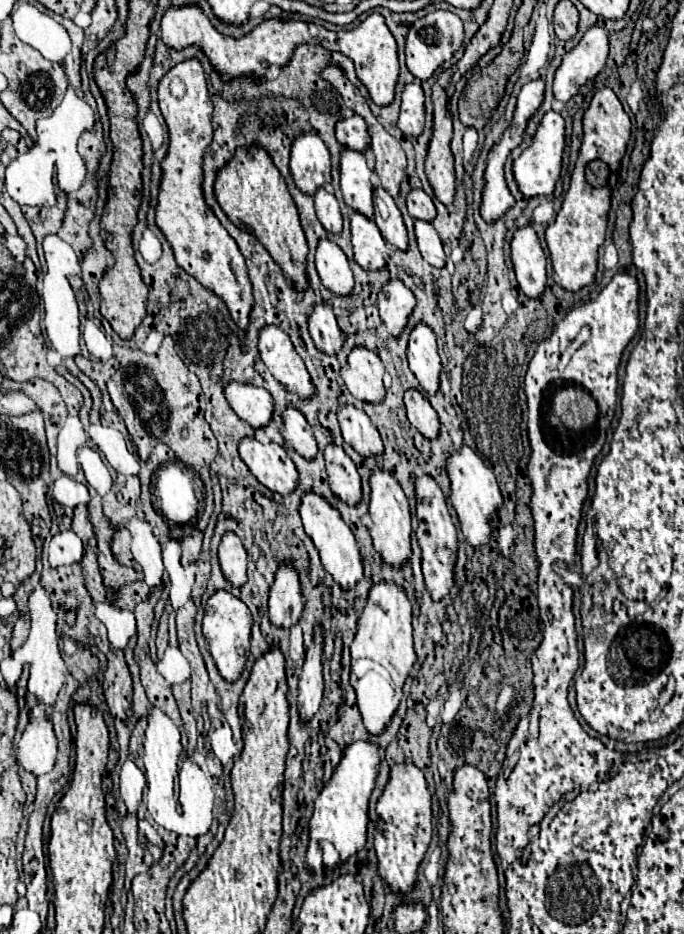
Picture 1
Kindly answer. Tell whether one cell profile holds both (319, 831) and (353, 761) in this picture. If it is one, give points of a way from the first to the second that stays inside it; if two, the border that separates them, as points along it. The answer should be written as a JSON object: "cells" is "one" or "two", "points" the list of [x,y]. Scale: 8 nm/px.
{"cells":"one","points":[[336,825]]}

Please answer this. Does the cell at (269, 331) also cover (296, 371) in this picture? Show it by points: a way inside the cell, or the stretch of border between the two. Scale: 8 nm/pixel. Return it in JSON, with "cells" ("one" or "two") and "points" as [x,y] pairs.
{"cells":"one","points":[[283,352]]}

